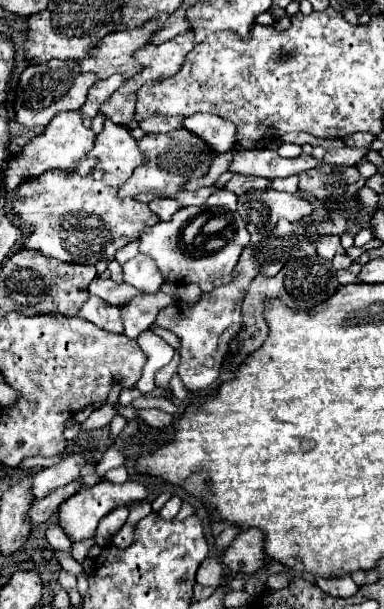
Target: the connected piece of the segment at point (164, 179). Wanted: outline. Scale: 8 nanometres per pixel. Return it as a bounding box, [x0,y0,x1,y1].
[120,129,214,197]

